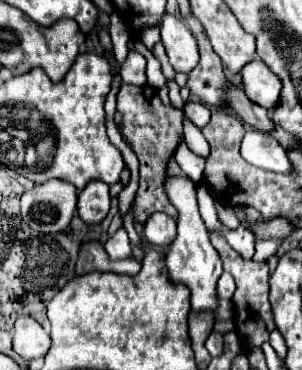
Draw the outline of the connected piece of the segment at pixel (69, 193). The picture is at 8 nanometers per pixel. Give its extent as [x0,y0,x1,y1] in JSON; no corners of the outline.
[21,180,77,234]

